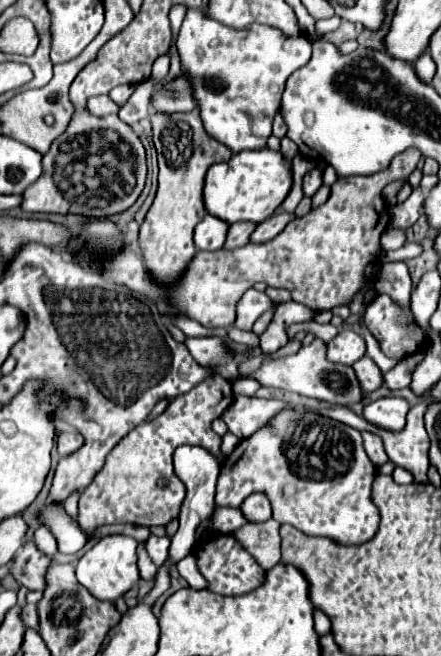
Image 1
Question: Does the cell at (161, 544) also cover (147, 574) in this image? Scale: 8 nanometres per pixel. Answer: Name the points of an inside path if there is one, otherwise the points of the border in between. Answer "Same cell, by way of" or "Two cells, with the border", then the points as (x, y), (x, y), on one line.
Two cells, with the border (144, 542), (144, 548), (146, 549), (146, 552), (149, 554), (149, 557), (153, 560), (153, 563), (155, 563), (155, 565), (158, 568)

